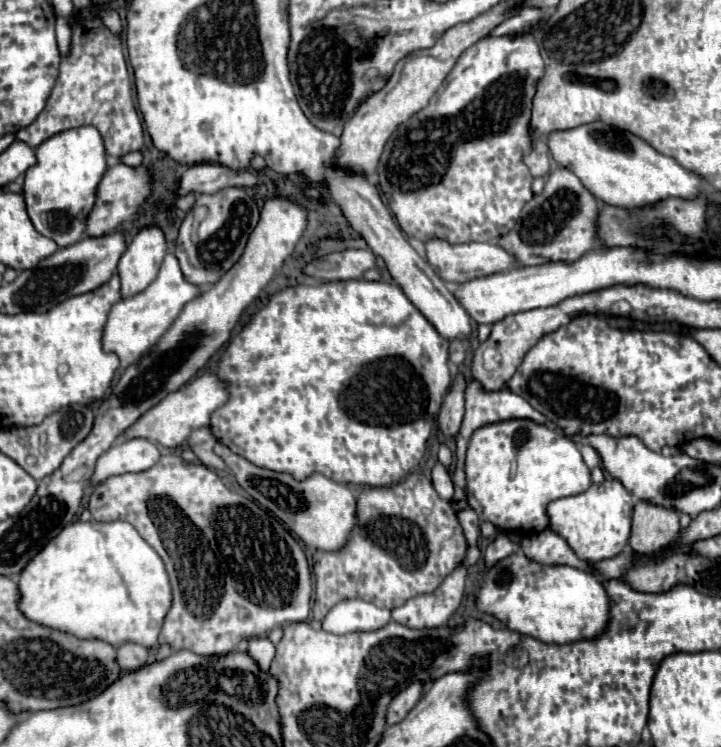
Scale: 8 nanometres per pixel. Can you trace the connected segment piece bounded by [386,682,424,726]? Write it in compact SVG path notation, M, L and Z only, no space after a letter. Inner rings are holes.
M412 682L408 688L404 688L402 692L398 692L392 702L388 704L388 712L386 712L386 724L398 724L400 720L404 720L404 716L414 708L414 704L420 700L424 692L424 684L420 682Z

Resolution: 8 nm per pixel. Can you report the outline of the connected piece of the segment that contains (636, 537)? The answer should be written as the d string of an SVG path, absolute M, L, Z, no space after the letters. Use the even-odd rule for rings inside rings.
M638 502L632 518L630 548L638 556L652 556L664 550L680 534L678 512Z

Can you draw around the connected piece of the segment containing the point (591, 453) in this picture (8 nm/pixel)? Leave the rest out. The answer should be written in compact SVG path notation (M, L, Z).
M580 446L580 452L582 452L582 458L584 458L588 468L594 468L594 466L600 464L600 458L598 458L598 454L592 446Z

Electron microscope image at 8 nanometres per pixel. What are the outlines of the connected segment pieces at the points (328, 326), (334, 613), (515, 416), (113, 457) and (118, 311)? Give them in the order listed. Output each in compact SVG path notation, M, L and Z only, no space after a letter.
M348 280L340 284L298 284L284 288L270 296L268 304L258 310L250 324L242 328L238 336L228 344L220 362L216 366L216 376L228 386L228 402L214 410L210 418L210 430L218 442L228 446L232 452L244 456L248 462L276 470L288 472L296 480L304 480L312 472L320 472L338 484L360 484L360 486L390 486L400 482L410 470L418 466L424 456L426 440L430 438L440 404L452 384L448 370L448 340L444 340L436 328L414 308L414 304L404 296L404 292L390 282L368 282L368 280Z
M360 598L344 600L336 604L322 620L322 628L332 634L348 634L348 632L364 632L378 630L392 620L390 610L378 608Z
M470 380L466 384L466 390L464 390L464 398L466 398L466 414L464 414L464 420L462 420L462 428L456 436L456 458L458 458L458 464L456 464L456 470L454 470L454 476L452 476L452 482L456 486L456 490L464 490L466 484L464 484L464 468L462 468L462 462L464 462L464 454L466 454L466 446L468 446L468 440L472 436L474 430L482 428L482 426L488 426L488 424L496 424L496 422L506 422L506 420L532 420L536 424L546 424L546 416L536 412L522 396L514 394L512 390L508 388L502 388L502 390L494 390L494 392L488 392L480 386L480 382L476 380Z
M124 440L112 446L96 462L96 470L90 478L90 484L102 484L110 476L126 472L144 472L152 468L160 458L160 450L150 440Z
M166 254L156 280L144 292L132 298L124 298L112 306L106 326L104 326L104 336L102 336L104 352L116 354L124 368L128 364L134 364L168 330L170 322L180 314L182 306L190 302L192 298L196 298L198 294L200 290L182 278L176 256Z

